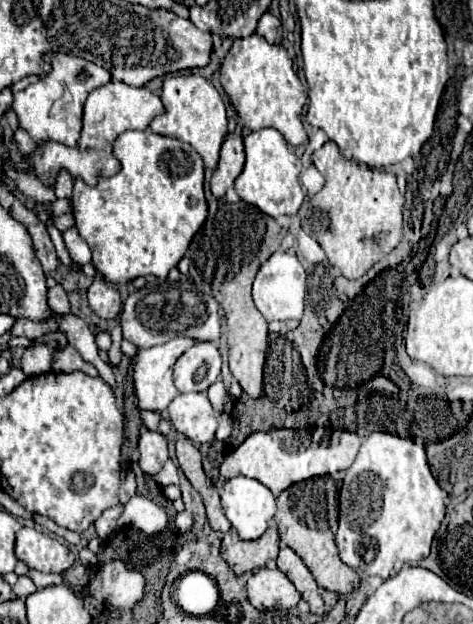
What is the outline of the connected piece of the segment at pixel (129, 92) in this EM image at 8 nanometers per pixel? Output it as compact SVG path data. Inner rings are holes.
M111 81L95 91L89 93L83 108L81 137L79 137L79 147L71 151L65 145L53 145L51 141L45 141L35 147L33 153L21 155L23 163L29 167L29 175L41 179L41 183L49 189L55 187L55 179L61 171L69 171L73 181L83 179L87 185L97 185L99 177L111 177L115 175L121 165L113 157L111 143L117 139L127 129L147 129L151 119L161 115L163 103L157 95L153 95L145 87L129 87L121 81Z

